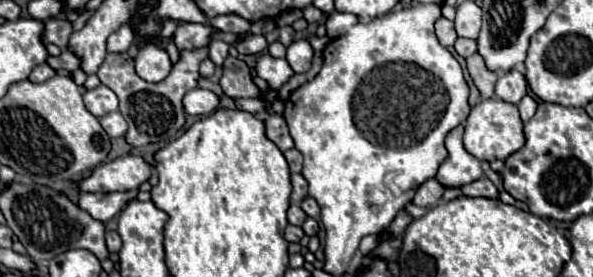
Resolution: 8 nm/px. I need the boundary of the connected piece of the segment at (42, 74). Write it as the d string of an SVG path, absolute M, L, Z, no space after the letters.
M42 63L42 65L38 65L38 67L32 69L32 73L30 73L28 79L30 79L32 83L42 83L42 81L54 77L54 75L56 75L56 71L54 71L48 63Z

